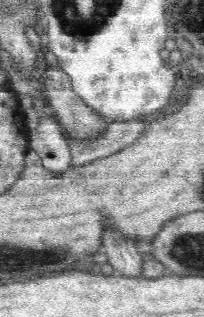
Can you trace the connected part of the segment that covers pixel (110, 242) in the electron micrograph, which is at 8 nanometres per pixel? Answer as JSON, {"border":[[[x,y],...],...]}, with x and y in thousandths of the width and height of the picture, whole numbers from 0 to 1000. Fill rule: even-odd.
{"border":[[[569,732],[510,744],[510,798],[569,864],[608,877],[706,877],[706,814],[642,763],[598,757]]]}

